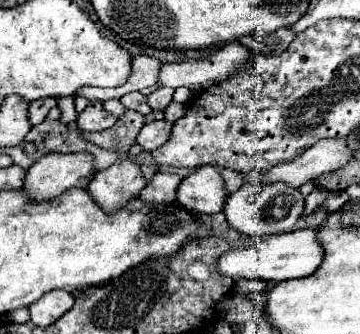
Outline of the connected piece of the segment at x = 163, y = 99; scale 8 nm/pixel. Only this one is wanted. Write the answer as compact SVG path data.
M160 87L160 89L156 89L156 91L152 91L148 95L148 105L152 109L166 109L170 105L170 101L172 101L172 95L174 95L174 89Z

